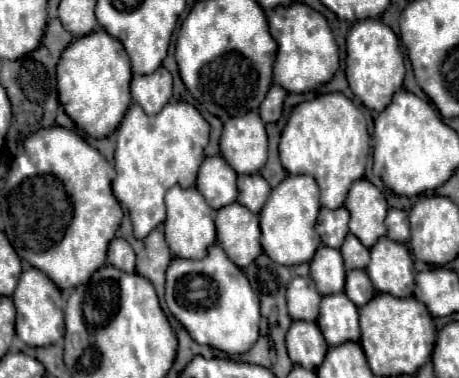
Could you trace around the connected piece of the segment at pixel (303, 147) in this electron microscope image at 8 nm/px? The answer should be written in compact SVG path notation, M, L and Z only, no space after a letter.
M341 92L319 94L313 100L305 100L305 102L293 106L291 116L289 116L289 120L281 132L281 140L279 140L281 164L287 168L289 174L311 174L311 176L315 176L319 190L321 190L321 206L325 206L325 208L343 206L349 186L355 180L363 178L363 174L365 174L367 156L369 156L369 132L365 126L365 116Z

